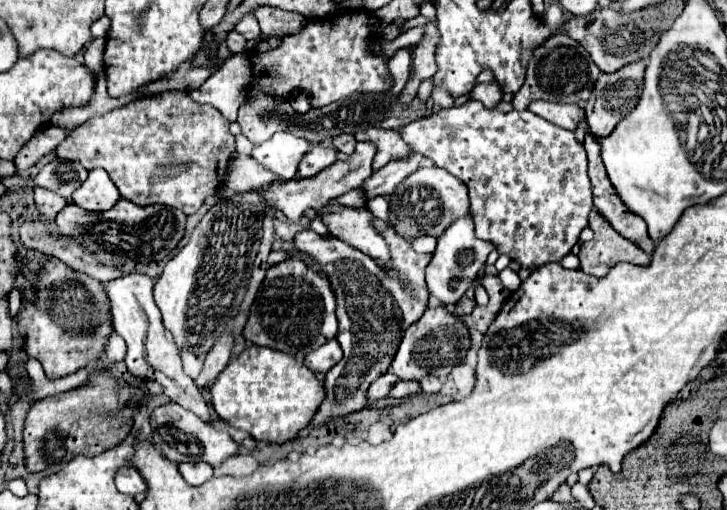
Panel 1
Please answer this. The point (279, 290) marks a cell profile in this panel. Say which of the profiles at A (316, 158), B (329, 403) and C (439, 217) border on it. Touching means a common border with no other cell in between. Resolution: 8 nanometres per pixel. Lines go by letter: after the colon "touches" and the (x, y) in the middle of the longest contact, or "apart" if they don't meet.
A: apart
B: touches (335, 301)
C: apart

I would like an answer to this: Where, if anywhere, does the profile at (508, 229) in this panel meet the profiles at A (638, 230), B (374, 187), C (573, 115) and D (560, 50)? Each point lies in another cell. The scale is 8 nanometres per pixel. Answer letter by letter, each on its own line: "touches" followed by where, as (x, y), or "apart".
A: touches (588, 174)
B: touches (420, 154)
C: touches (550, 122)
D: touches (520, 110)

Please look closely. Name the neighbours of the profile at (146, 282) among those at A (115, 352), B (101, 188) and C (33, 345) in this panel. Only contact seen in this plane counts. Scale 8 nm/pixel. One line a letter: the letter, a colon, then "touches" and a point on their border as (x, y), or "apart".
A: touches (124, 342)
B: apart
C: touches (108, 305)

